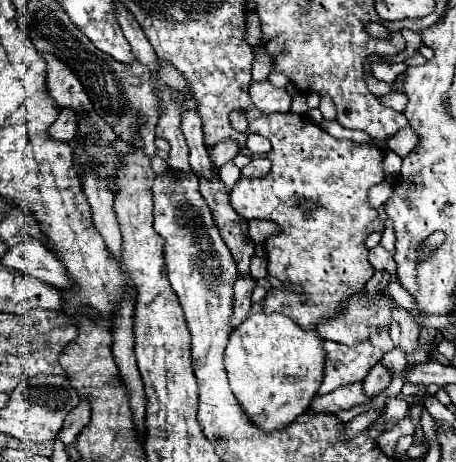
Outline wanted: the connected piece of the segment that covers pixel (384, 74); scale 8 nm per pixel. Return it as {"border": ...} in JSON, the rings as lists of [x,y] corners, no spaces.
{"border":[[[373,62],[371,64],[371,74],[377,78],[377,80],[383,80],[383,82],[391,82],[395,80],[401,72],[405,70],[405,64],[389,64],[389,62]]]}

